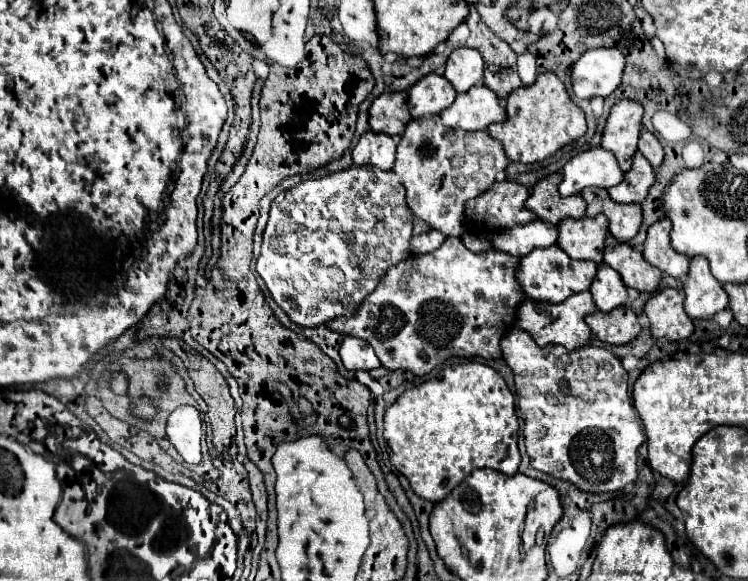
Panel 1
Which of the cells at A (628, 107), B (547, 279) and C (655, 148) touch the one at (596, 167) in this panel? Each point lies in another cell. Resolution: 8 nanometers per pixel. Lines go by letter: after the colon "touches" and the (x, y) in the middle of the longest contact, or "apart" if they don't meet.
A: touches (614, 157)
B: apart
C: apart

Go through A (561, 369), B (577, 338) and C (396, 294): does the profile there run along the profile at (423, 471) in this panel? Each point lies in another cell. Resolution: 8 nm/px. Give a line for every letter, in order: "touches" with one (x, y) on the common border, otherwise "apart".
A: touches (518, 415)
B: apart
C: touches (460, 359)

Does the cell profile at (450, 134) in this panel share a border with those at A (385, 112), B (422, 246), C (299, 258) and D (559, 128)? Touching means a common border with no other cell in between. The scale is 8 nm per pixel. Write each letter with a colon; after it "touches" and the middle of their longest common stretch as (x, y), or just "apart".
A: touches (405, 127)
B: touches (440, 231)
C: touches (404, 192)
D: touches (500, 141)

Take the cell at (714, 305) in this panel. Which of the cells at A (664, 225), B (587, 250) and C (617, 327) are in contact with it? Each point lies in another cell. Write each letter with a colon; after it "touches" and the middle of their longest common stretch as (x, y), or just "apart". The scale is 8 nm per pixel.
A: touches (688, 270)
B: apart
C: apart

